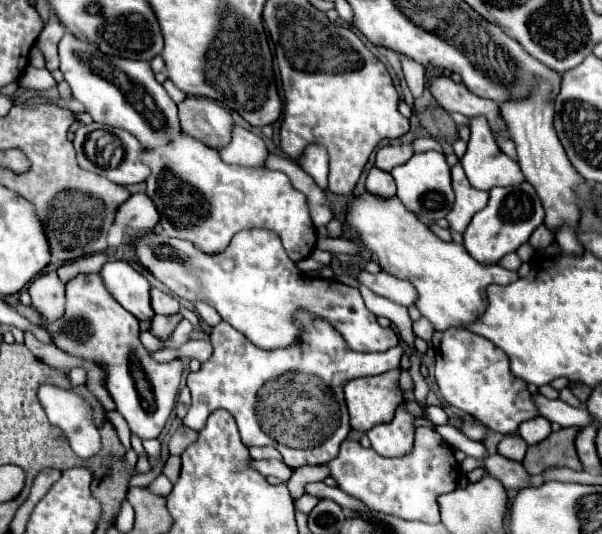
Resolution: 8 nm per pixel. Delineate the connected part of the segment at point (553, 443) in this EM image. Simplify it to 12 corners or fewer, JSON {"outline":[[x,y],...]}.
{"outline":[[579,429],[551,433],[531,445],[523,459],[529,475],[545,467],[581,471],[573,457],[573,439]]}

